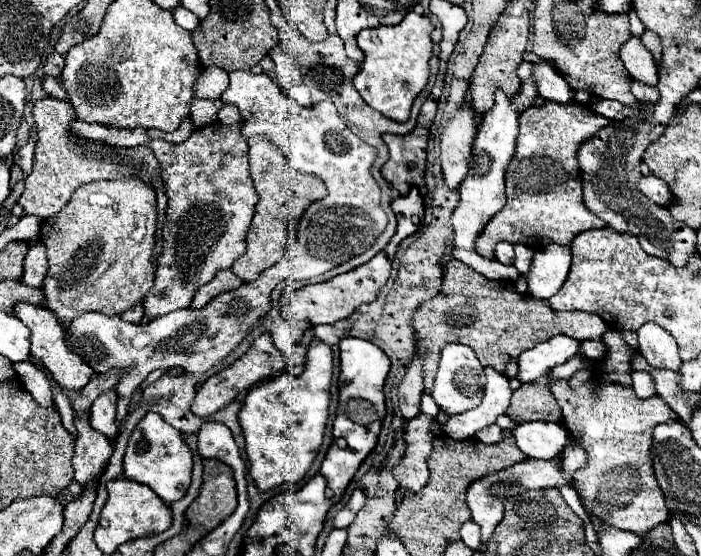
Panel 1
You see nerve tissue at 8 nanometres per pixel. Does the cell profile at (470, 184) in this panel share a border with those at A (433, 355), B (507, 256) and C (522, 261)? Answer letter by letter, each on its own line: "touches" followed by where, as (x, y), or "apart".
A: touches (480, 273)
B: touches (503, 263)
C: touches (517, 269)

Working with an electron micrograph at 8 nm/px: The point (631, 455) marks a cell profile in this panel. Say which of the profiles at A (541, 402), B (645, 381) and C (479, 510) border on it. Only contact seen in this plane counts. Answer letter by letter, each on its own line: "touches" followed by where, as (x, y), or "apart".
A: touches (557, 401)
B: touches (641, 397)
C: touches (585, 451)

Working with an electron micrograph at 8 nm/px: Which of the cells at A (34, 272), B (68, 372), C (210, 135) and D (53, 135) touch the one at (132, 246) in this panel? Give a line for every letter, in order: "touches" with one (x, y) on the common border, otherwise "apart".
A: touches (47, 261)
B: touches (56, 317)
C: touches (151, 286)
D: touches (101, 180)

